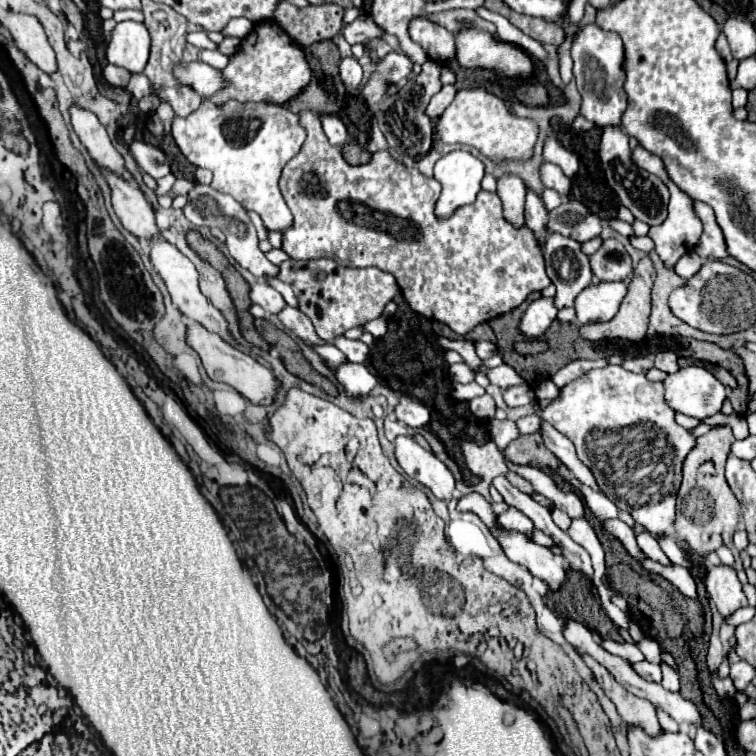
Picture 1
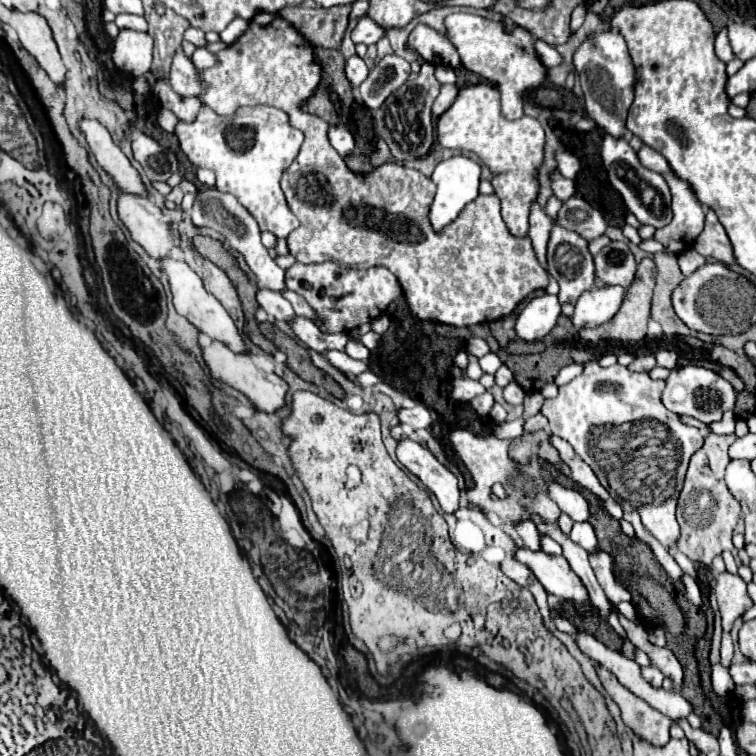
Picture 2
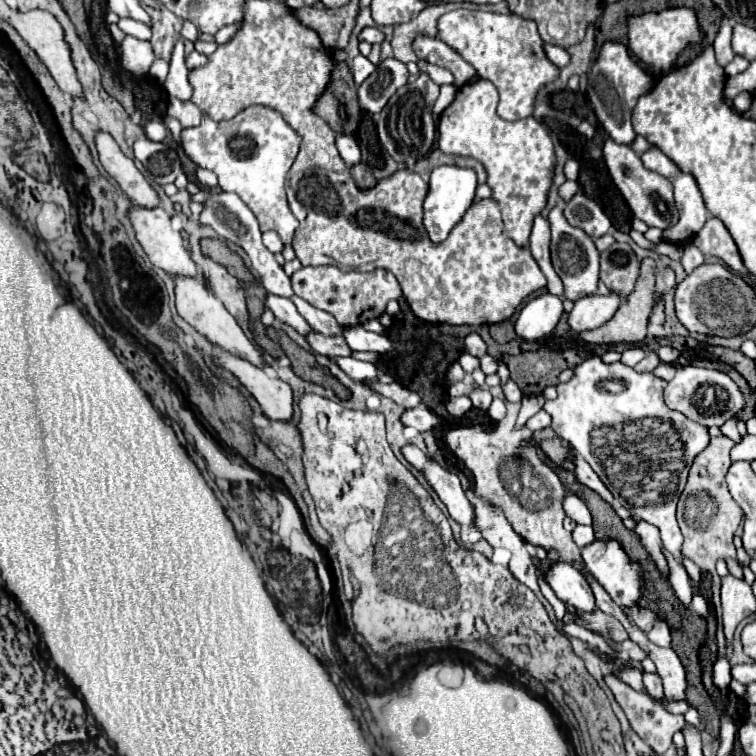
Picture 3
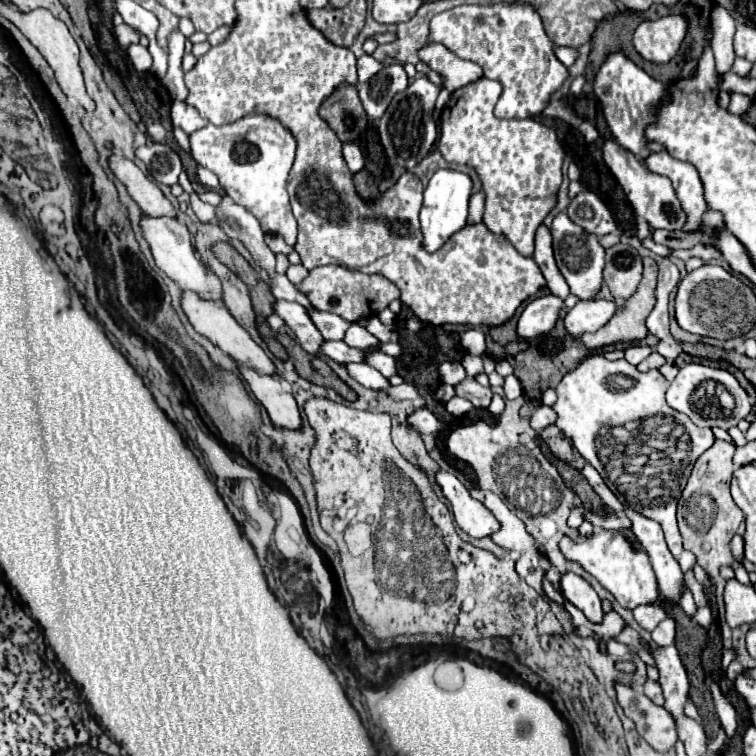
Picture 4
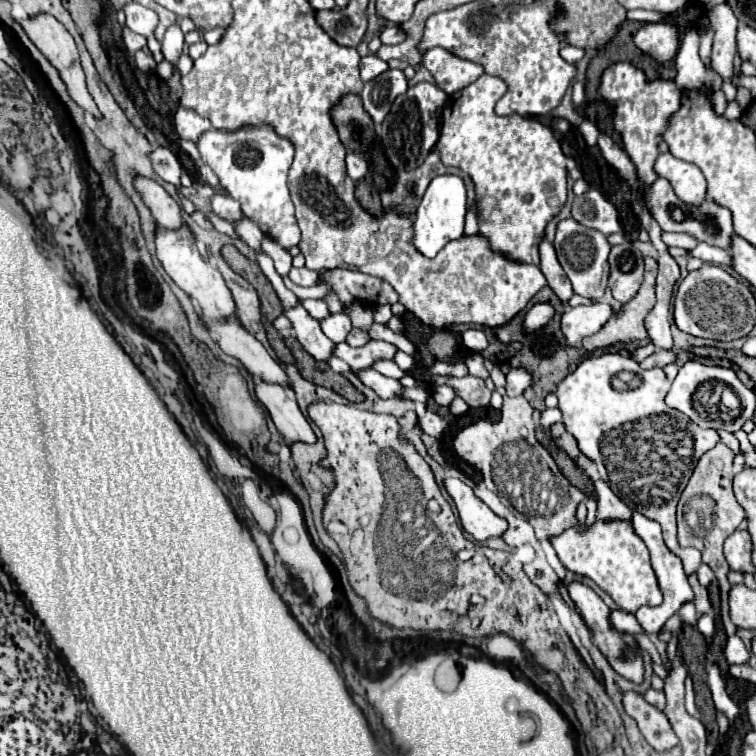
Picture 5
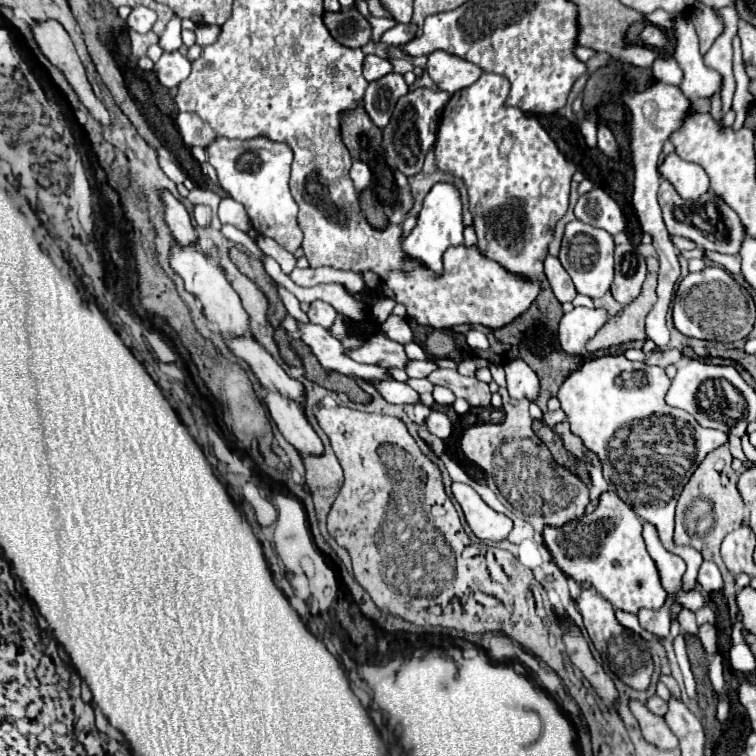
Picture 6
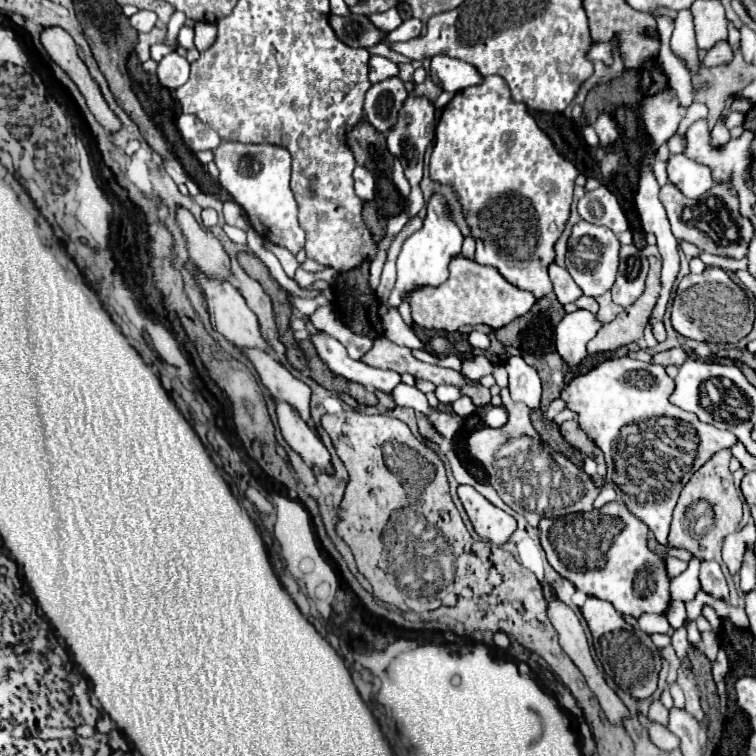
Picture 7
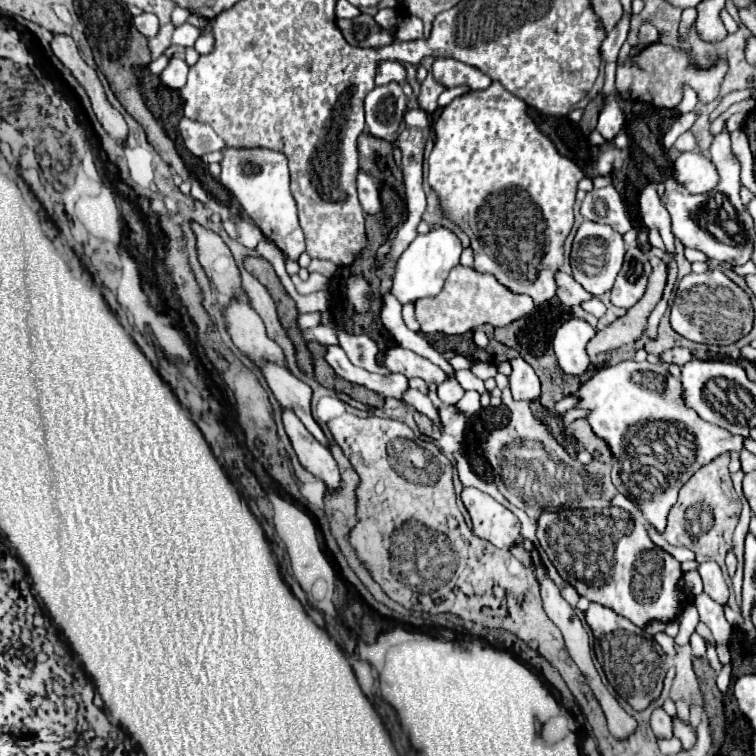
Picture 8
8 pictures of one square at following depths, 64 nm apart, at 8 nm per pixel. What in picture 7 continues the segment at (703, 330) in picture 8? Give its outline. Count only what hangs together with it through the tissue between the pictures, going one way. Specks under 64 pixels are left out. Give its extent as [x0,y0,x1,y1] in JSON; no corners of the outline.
[672,268,754,344]

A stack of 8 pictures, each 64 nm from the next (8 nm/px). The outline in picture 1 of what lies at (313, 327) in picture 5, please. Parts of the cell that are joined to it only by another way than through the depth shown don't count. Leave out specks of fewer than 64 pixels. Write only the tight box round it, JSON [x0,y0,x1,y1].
[250,280,286,314]

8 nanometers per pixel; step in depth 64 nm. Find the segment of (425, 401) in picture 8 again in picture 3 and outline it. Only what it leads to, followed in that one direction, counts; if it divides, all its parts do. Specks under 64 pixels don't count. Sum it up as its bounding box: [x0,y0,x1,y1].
[334,358,378,382]

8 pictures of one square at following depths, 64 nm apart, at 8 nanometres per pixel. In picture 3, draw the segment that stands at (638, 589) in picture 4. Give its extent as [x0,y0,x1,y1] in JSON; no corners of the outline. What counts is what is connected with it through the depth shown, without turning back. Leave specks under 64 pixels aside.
[582,540,646,606]

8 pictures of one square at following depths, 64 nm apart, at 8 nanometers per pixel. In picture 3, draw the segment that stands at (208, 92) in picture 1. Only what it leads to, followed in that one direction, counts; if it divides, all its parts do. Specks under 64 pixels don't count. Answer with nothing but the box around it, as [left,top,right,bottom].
[164,40,192,100]

